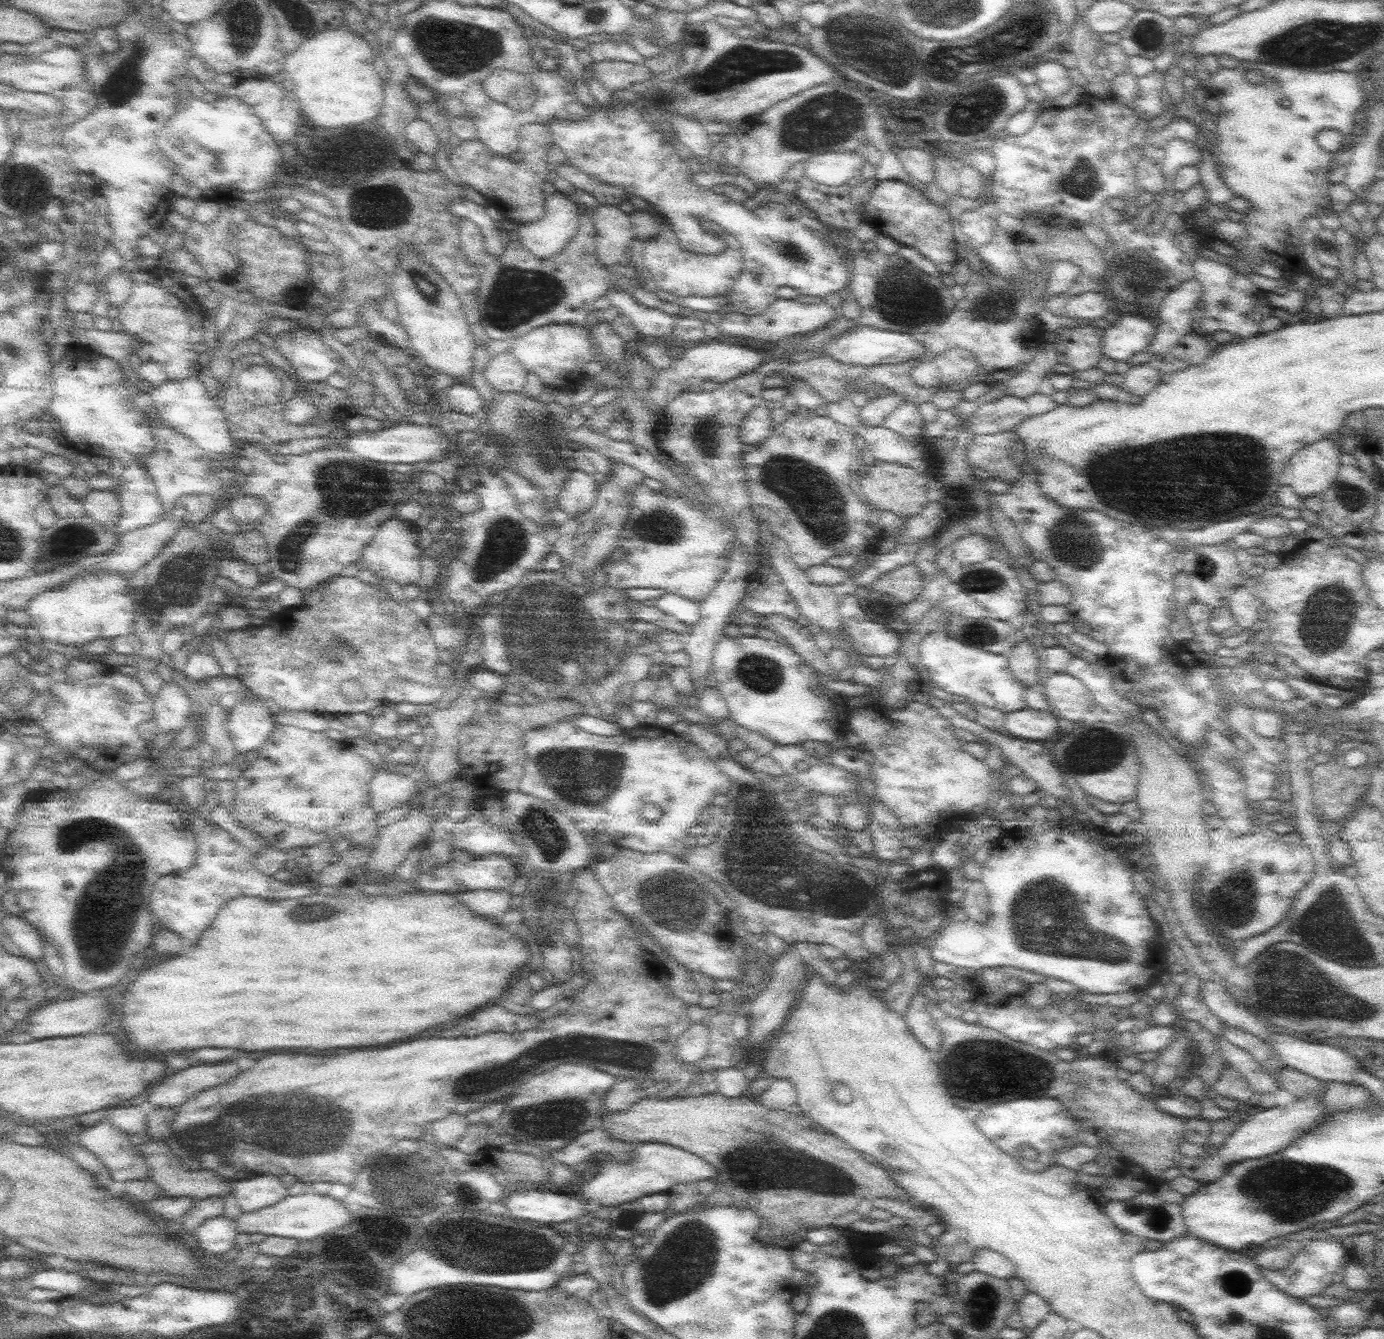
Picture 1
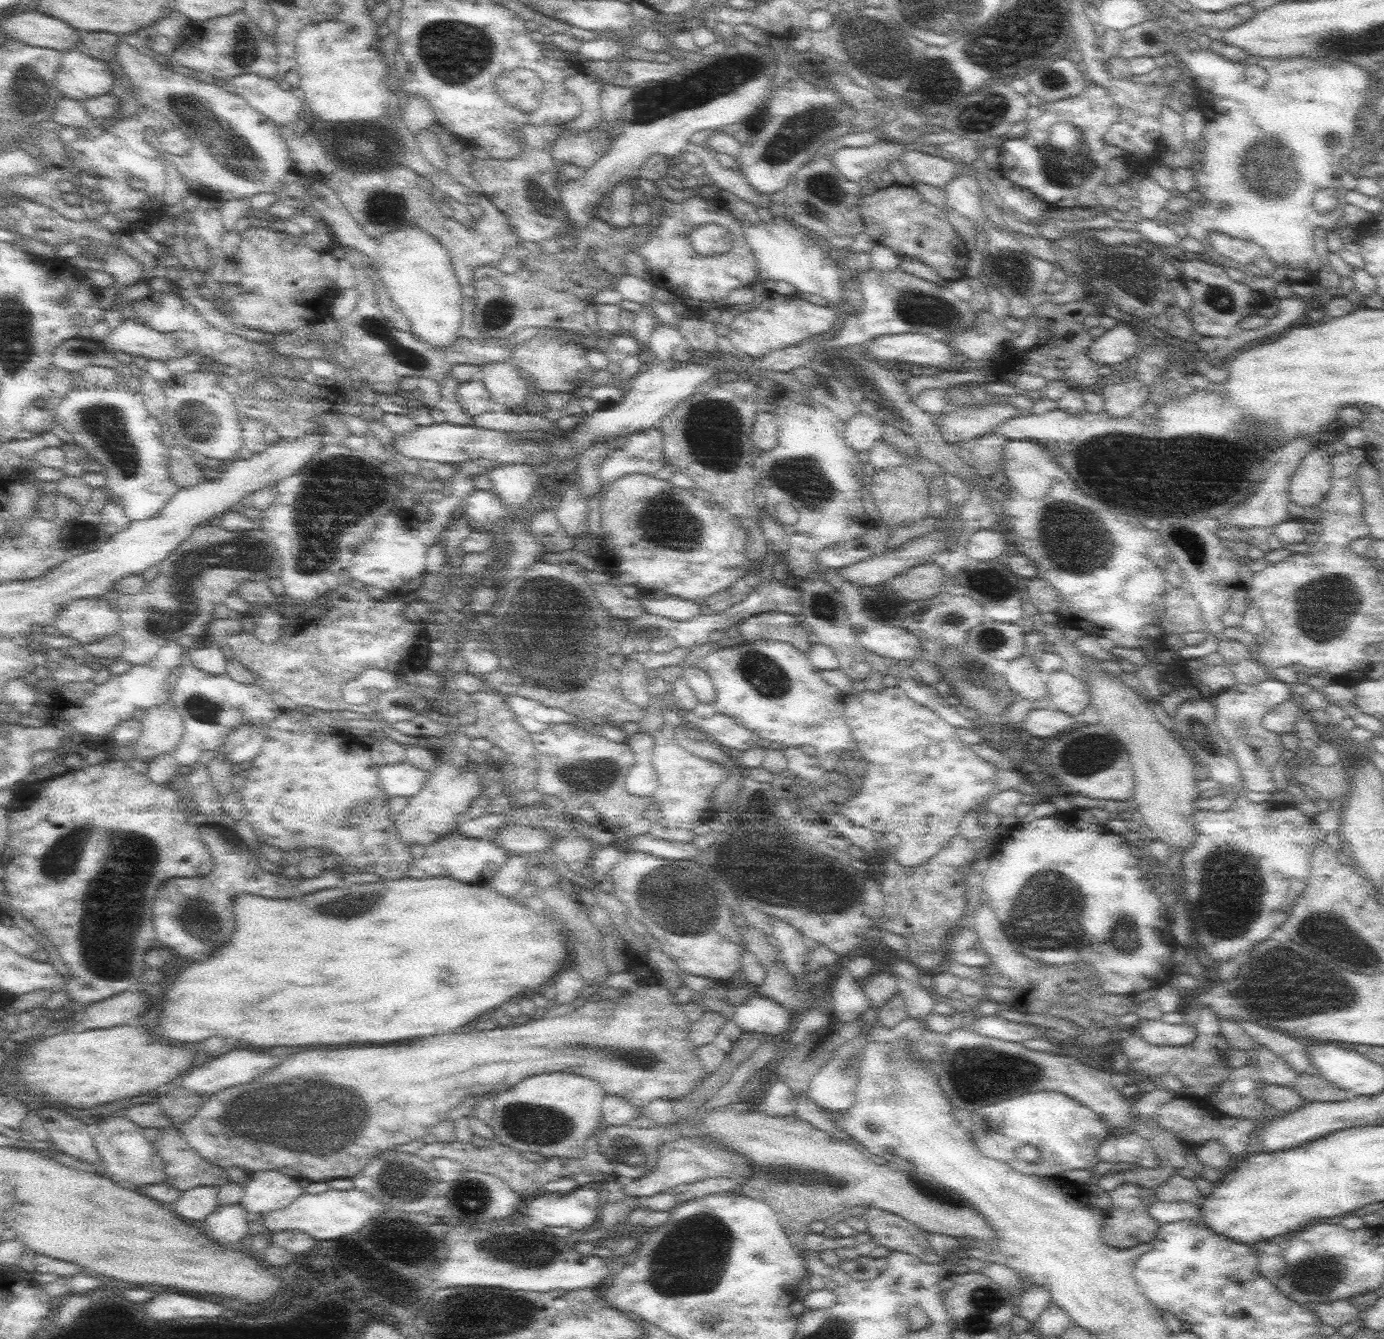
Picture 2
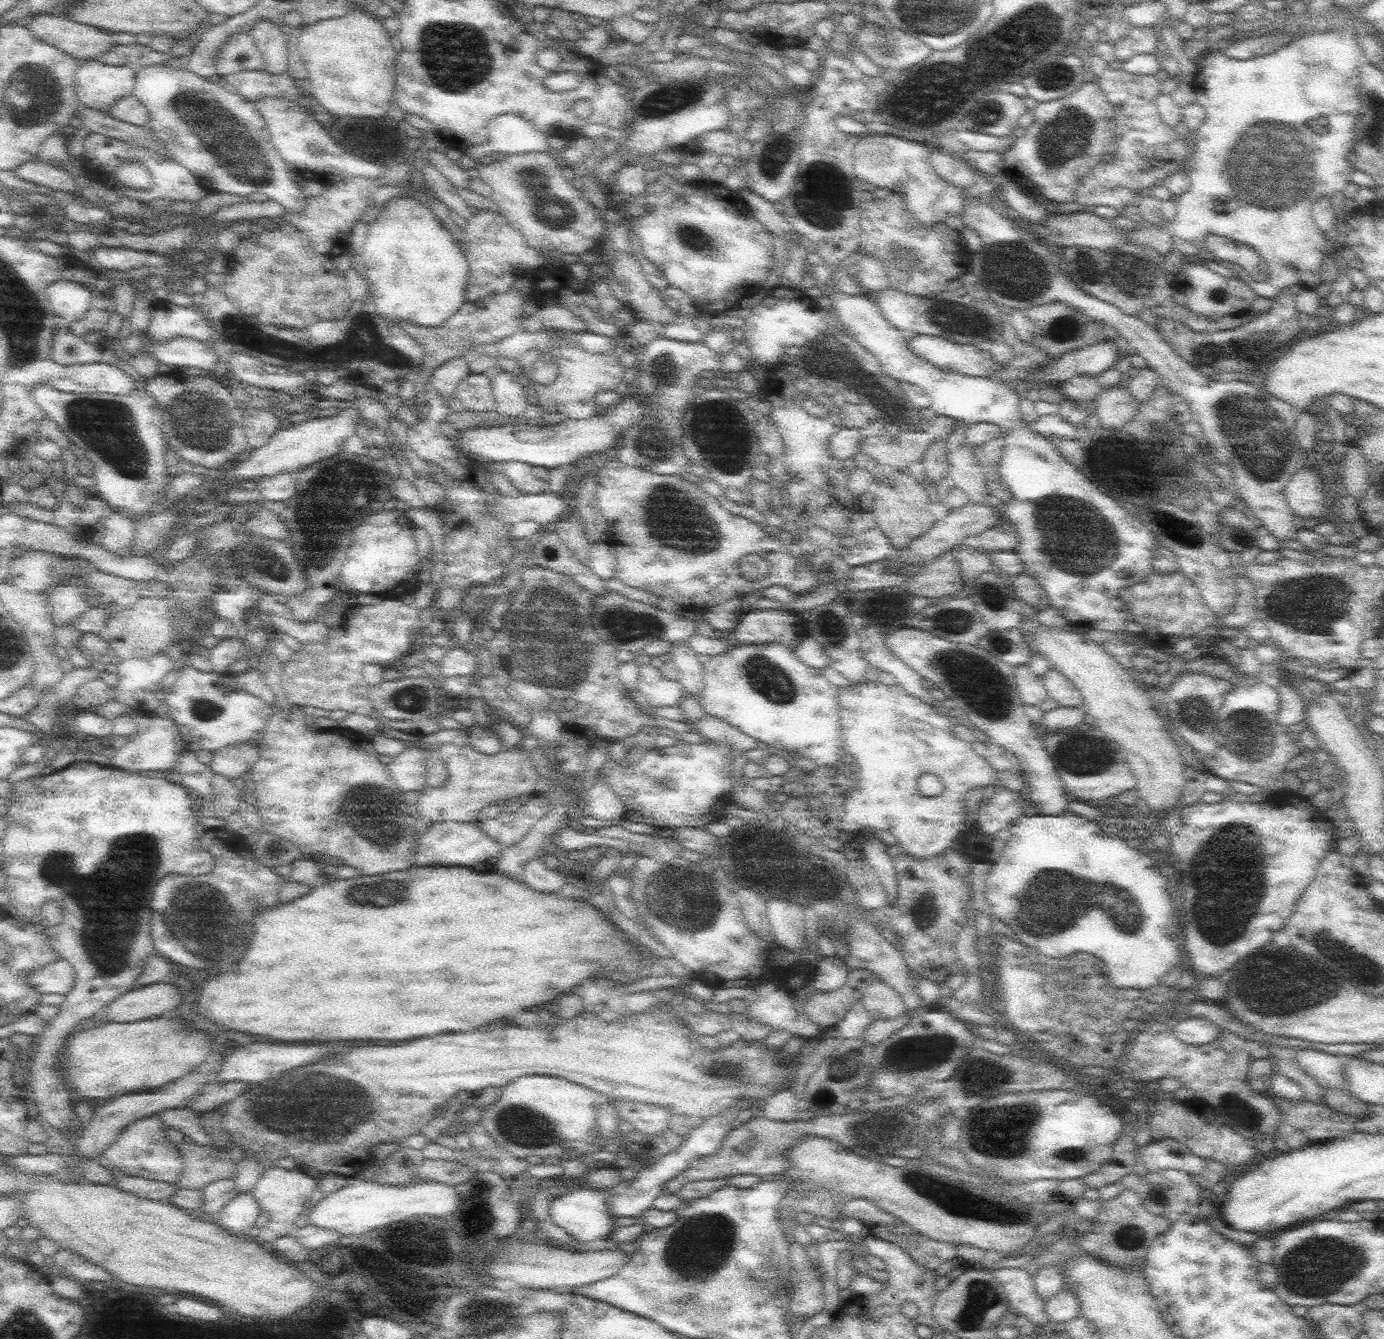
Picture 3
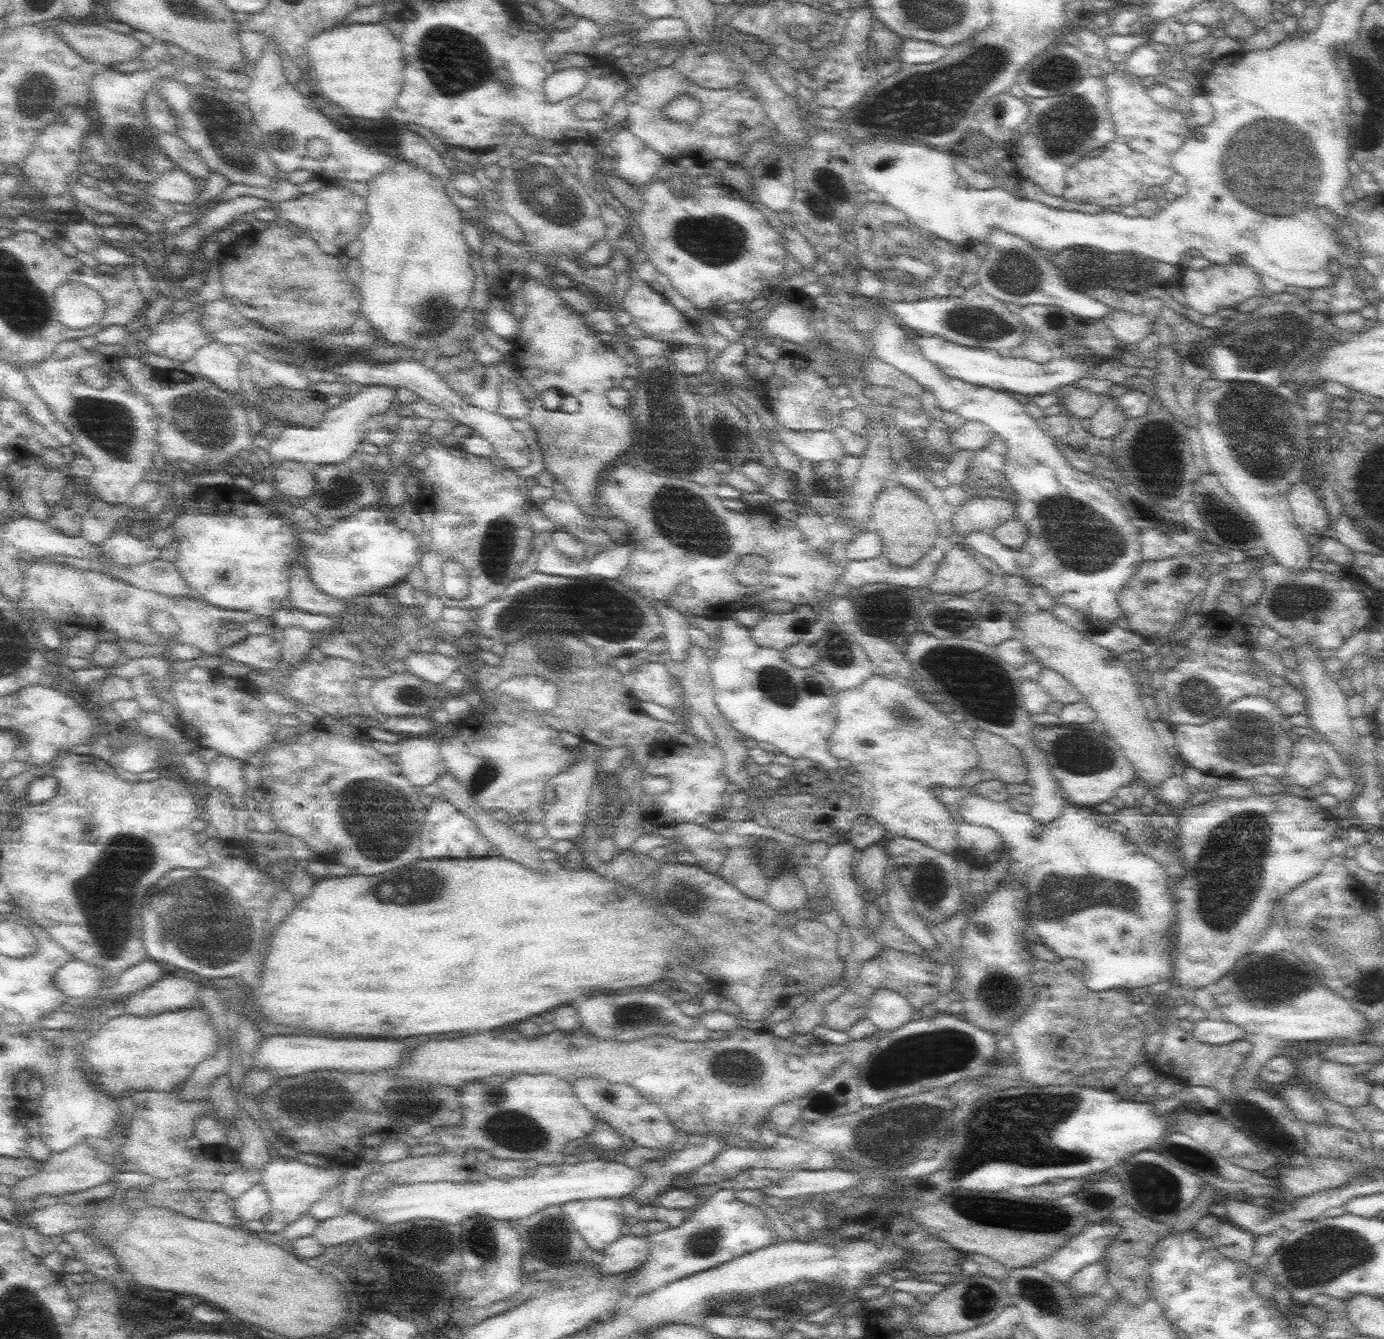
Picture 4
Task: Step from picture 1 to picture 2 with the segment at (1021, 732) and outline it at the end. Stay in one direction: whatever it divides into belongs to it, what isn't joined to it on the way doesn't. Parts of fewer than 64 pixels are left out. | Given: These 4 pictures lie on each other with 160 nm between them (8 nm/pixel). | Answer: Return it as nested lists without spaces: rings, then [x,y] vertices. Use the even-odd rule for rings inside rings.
[[[1047,705],[1044,708],[1032,709],[1018,728],[1034,734],[1036,738],[1052,738],[1060,732],[1070,730],[1074,724],[1079,724],[1075,716]]]

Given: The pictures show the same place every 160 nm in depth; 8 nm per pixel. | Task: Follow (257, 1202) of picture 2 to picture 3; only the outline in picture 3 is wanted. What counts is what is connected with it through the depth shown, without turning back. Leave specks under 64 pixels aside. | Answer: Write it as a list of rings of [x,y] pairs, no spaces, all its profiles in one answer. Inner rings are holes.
[[[274,1166],[266,1169],[251,1190],[260,1208],[270,1214],[270,1221],[260,1227],[261,1231],[256,1237],[257,1242],[260,1244],[274,1243],[275,1240],[290,1234],[290,1231],[294,1229],[296,1219],[307,1208],[307,1202],[318,1185],[319,1182],[306,1174],[303,1167],[288,1169]]]

